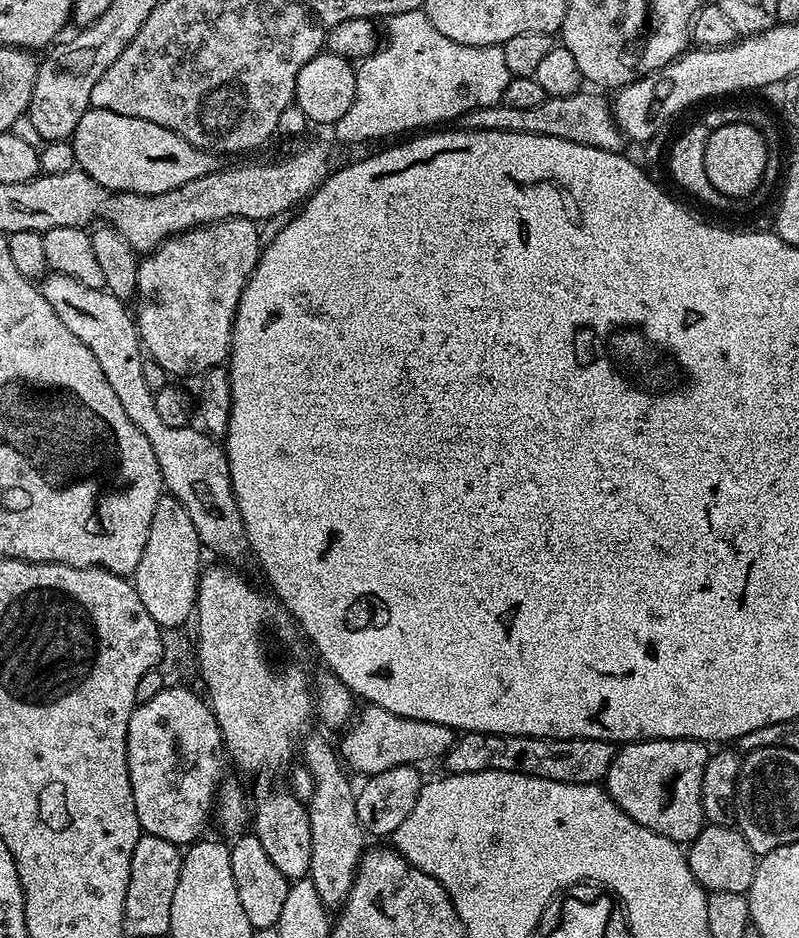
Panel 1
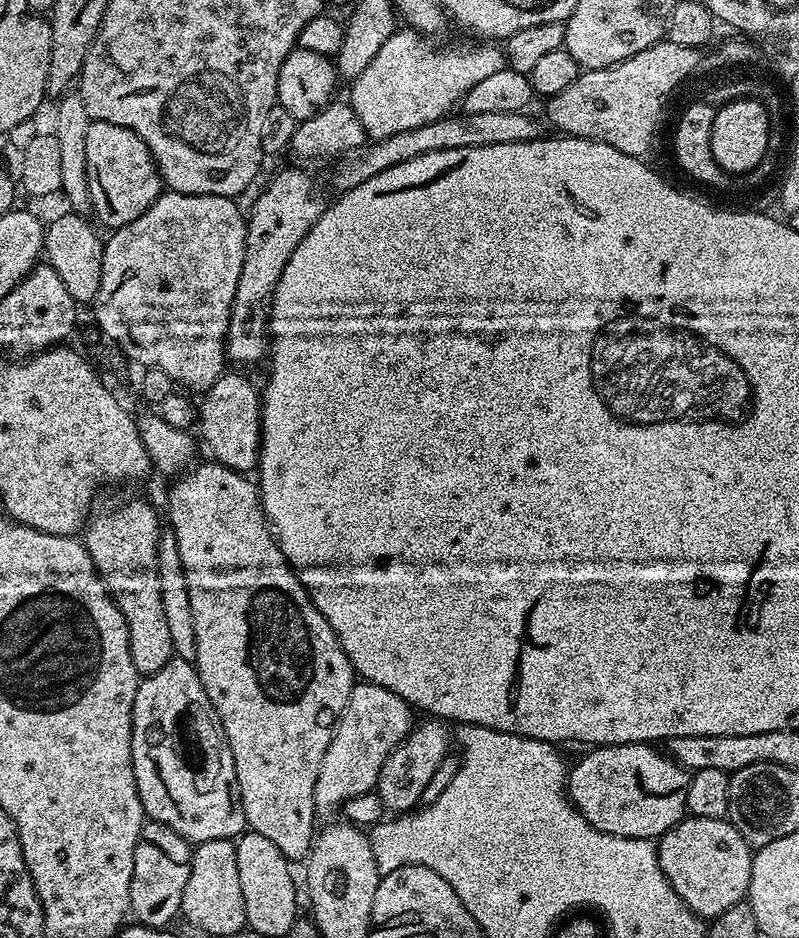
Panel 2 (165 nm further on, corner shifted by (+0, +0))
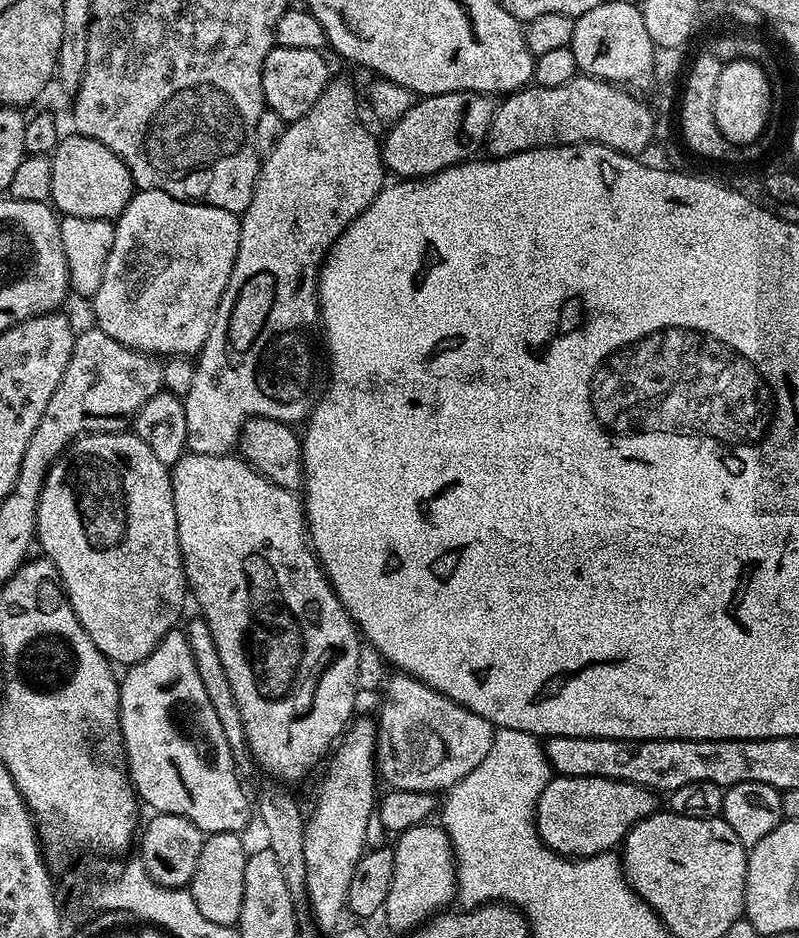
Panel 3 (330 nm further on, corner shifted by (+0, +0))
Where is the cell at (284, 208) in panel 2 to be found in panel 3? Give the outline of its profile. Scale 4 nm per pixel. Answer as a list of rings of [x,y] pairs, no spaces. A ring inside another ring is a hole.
[[[329,79],[328,84],[318,94],[318,102],[306,110],[302,118],[291,121],[285,127],[282,138],[270,150],[270,154],[263,157],[260,172],[256,175],[256,189],[250,198],[250,206],[242,213],[240,222],[240,241],[238,254],[234,262],[234,270],[230,274],[230,282],[220,299],[216,317],[212,323],[210,334],[206,338],[203,348],[198,353],[198,367],[194,374],[194,383],[190,385],[188,393],[182,397],[185,408],[186,430],[188,431],[187,451],[194,454],[214,454],[215,456],[229,455],[240,443],[240,429],[254,416],[270,418],[283,424],[293,426],[307,421],[316,407],[316,401],[322,395],[322,384],[316,379],[320,376],[320,356],[316,351],[322,348],[322,325],[320,322],[320,297],[318,295],[318,277],[320,265],[323,264],[328,249],[341,234],[374,202],[374,198],[385,187],[386,169],[382,155],[382,144],[379,139],[368,133],[366,125],[360,121],[360,108],[356,105],[356,92],[344,80]]]

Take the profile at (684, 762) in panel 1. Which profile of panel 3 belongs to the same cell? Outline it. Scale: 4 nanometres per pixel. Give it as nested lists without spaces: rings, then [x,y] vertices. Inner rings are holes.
[[[553,775],[546,790],[542,790],[542,798],[538,798],[536,829],[544,845],[560,856],[597,856],[623,845],[628,831],[657,811],[656,800],[657,793],[651,788],[643,788],[625,780]]]

